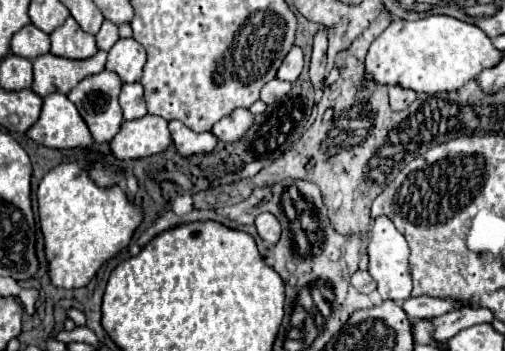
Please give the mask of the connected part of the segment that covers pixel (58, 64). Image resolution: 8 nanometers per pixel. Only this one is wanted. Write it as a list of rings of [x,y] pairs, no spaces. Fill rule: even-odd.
[[[98,50],[92,58],[86,60],[70,60],[54,54],[44,54],[34,58],[34,80],[32,90],[40,96],[48,96],[52,92],[68,94],[82,78],[98,74],[104,70],[106,52]]]

